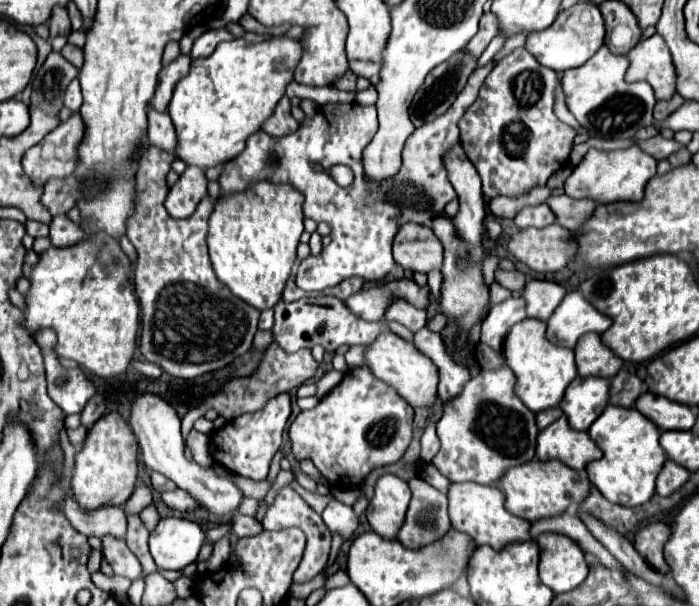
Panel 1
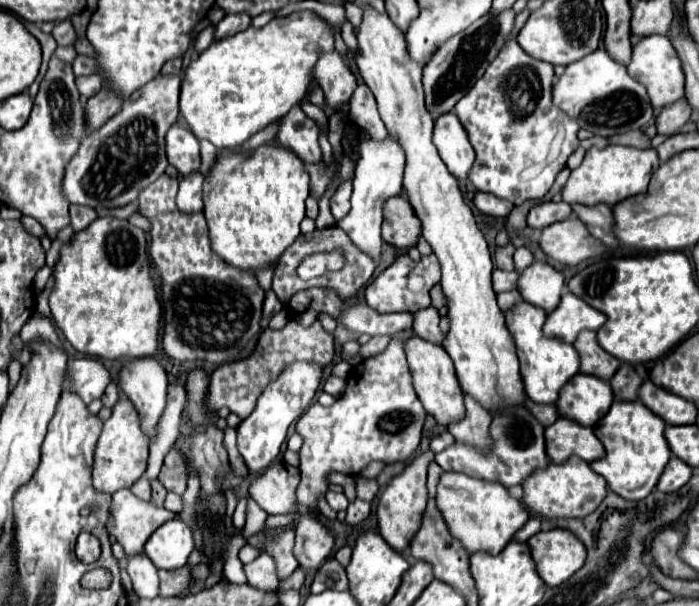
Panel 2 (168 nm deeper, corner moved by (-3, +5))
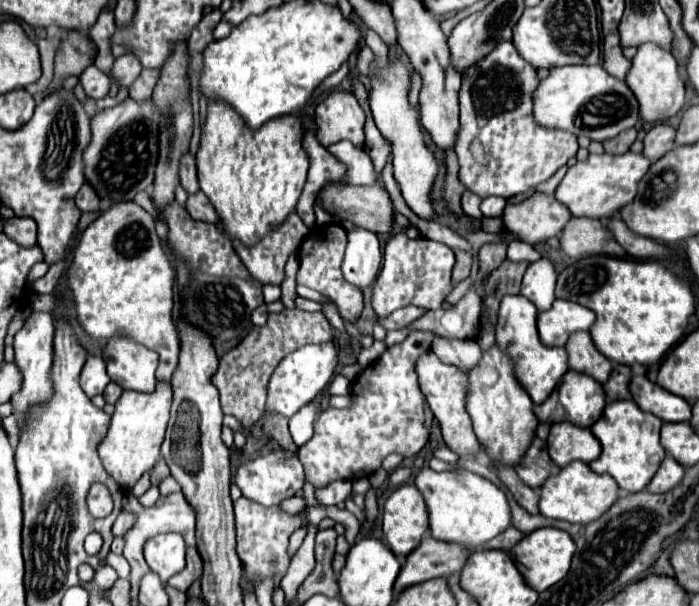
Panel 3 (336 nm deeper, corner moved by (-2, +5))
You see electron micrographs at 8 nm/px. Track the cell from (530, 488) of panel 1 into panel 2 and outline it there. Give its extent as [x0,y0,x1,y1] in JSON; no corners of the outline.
[524,458,608,518]

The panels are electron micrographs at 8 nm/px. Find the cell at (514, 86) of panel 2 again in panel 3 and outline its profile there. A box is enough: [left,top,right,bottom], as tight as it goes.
[455,42,577,198]

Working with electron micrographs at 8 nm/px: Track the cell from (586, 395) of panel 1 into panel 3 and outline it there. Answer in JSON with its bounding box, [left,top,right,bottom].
[535,370,607,428]

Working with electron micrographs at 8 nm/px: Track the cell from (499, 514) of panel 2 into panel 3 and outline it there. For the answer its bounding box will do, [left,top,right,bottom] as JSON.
[415,468,511,550]

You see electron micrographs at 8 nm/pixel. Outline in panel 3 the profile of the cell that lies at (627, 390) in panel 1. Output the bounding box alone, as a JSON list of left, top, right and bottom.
[603,364,631,400]

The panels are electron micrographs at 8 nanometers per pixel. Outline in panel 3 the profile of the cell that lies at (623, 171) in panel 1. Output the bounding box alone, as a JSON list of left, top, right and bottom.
[555,152,651,220]

